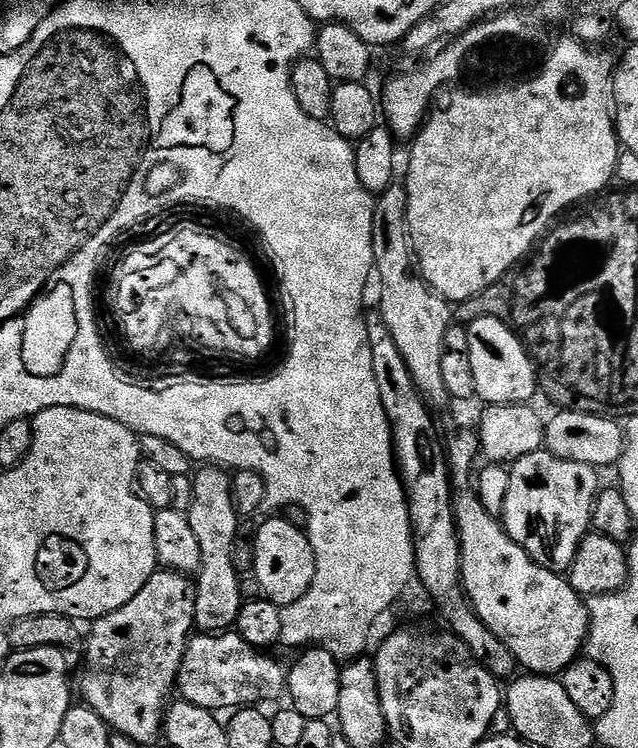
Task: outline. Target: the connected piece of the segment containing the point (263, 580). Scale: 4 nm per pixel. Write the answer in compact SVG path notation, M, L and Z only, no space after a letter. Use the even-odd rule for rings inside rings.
M268 520L255 529L254 547L254 577L264 591L261 593L270 602L281 606L293 604L302 598L302 594L306 594L306 590L310 590L310 582L314 582L316 559L303 527L295 528L288 520Z

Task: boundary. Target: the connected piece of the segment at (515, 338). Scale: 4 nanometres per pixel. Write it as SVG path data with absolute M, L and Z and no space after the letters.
M483 316L471 321L467 325L467 329L470 338L470 363L474 366L476 396L479 399L484 399L483 403L488 406L494 404L528 404L531 401L531 396L538 392L538 377L536 365L532 363L528 349L524 346L524 341L504 320L499 320L493 316Z

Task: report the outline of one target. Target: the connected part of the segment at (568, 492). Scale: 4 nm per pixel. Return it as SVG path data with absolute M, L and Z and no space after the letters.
M547 450L526 454L526 458L510 468L510 491L502 517L508 537L518 542L534 563L552 572L567 573L578 554L578 546L582 546L592 528L596 496L602 491L600 476L588 464L563 460Z

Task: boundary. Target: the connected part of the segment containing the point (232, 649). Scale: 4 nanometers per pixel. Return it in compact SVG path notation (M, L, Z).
M235 630L193 635L182 658L180 673L176 676L179 699L202 706L208 712L219 713L220 708L239 710L259 705L259 700L283 697L286 692L285 665L268 656L271 655L261 654L250 647Z

